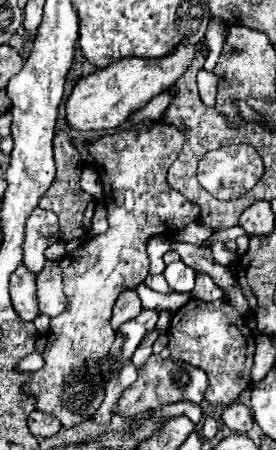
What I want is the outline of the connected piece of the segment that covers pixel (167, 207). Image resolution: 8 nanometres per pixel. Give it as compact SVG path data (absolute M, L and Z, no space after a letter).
M156 121L146 129L106 135L88 145L94 167L104 183L110 227L104 235L92 237L58 261L68 307L50 321L48 343L42 353L46 365L32 375L26 387L36 395L36 409L58 417L64 427L88 421L104 399L104 381L100 379L96 361L114 343L110 317L118 293L136 287L148 275L146 241L152 235L172 235L172 231L199 218L199 207L166 185L166 173L180 155L182 145L184 129L164 121Z

